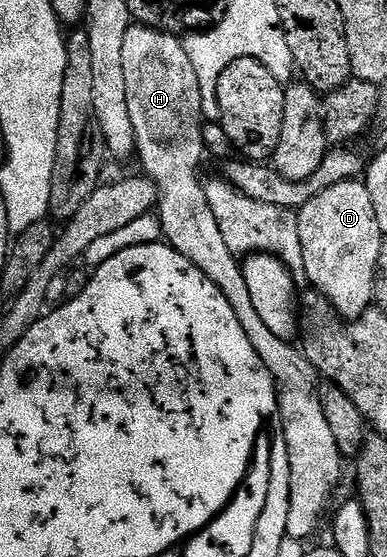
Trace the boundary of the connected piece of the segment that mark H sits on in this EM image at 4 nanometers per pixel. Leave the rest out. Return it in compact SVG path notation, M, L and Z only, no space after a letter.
M141 24L131 25L128 36L124 36L124 85L128 88L128 112L132 115L134 142L137 161L142 161L144 174L151 178L159 189L156 217L161 222L161 237L176 251L183 254L232 304L232 312L236 312L236 320L240 320L240 328L244 328L244 336L252 343L252 348L264 360L264 368L268 368L274 377L274 385L278 387L277 421L280 423L280 433L284 436L284 444L288 444L288 464L292 484L288 496L288 538L309 540L318 530L322 517L326 514L326 505L342 478L342 462L344 456L340 448L336 448L336 439L324 416L324 404L320 402L320 375L306 355L297 345L280 340L268 329L252 305L252 295L248 292L248 284L244 280L242 262L239 255L234 254L220 233L220 224L216 224L216 216L212 216L212 208L208 208L208 196L204 178L198 175L202 166L202 158L207 157L206 145L202 128L202 97L200 96L200 80L196 80L196 68L192 68L192 60L188 60L188 52L184 52L182 38L177 34L168 34L164 30L155 30L152 26Z

